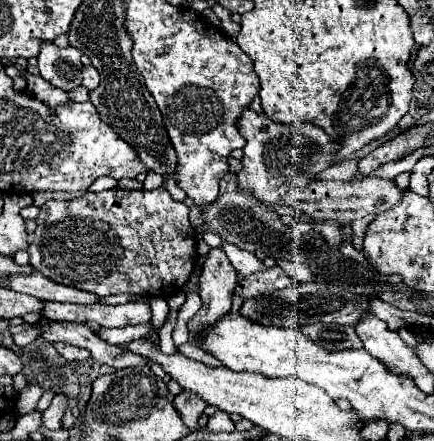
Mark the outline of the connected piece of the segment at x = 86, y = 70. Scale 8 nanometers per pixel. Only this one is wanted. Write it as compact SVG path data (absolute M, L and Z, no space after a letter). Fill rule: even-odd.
M93 65L83 67L83 85L85 85L89 91L93 91L93 89L99 85L99 71L97 71Z

